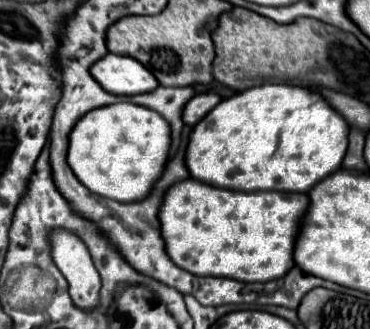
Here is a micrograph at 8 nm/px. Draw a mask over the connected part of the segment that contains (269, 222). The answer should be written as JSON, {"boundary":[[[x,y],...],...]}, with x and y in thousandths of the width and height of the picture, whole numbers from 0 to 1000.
{"boundary":[[[505,541],[451,578],[430,675],[451,772],[495,821],[527,839],[722,857],[722,845],[759,845],[797,809],[797,711],[808,711],[808,663],[824,632],[830,590],[635,584]]]}

